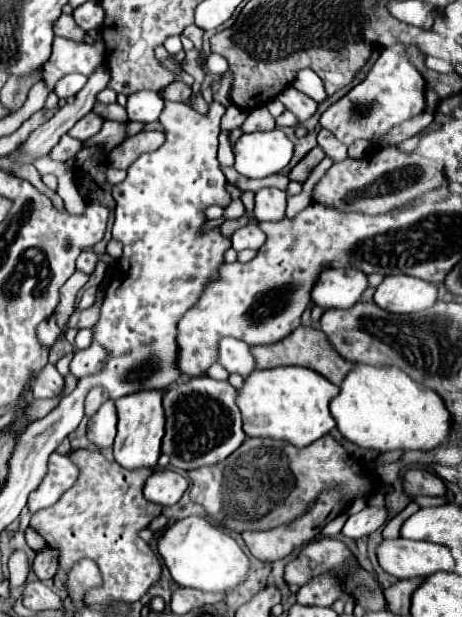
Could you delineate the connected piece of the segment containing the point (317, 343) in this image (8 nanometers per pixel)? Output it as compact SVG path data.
M298 327L288 337L284 337L284 341L272 343L272 345L256 345L256 347L250 347L250 351L256 359L256 369L270 369L270 367L280 367L280 365L300 365L300 367L314 369L316 373L324 375L328 381L332 381L336 385L340 385L340 381L344 379L344 373L348 373L352 369L352 363L344 361L330 347L326 335L314 327Z

